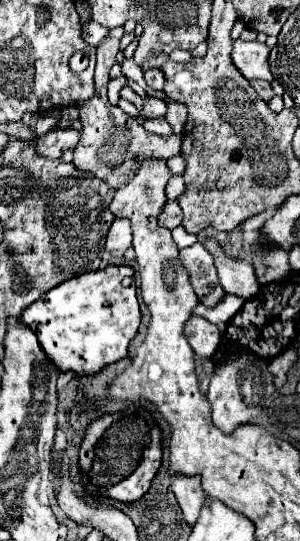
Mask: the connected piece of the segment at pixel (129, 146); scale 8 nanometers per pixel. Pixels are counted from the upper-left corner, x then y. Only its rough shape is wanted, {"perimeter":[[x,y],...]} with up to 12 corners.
{"perimeter":[[123,28],[97,46],[95,90],[79,106],[73,164],[111,188],[181,136],[151,134],[107,96]]}

